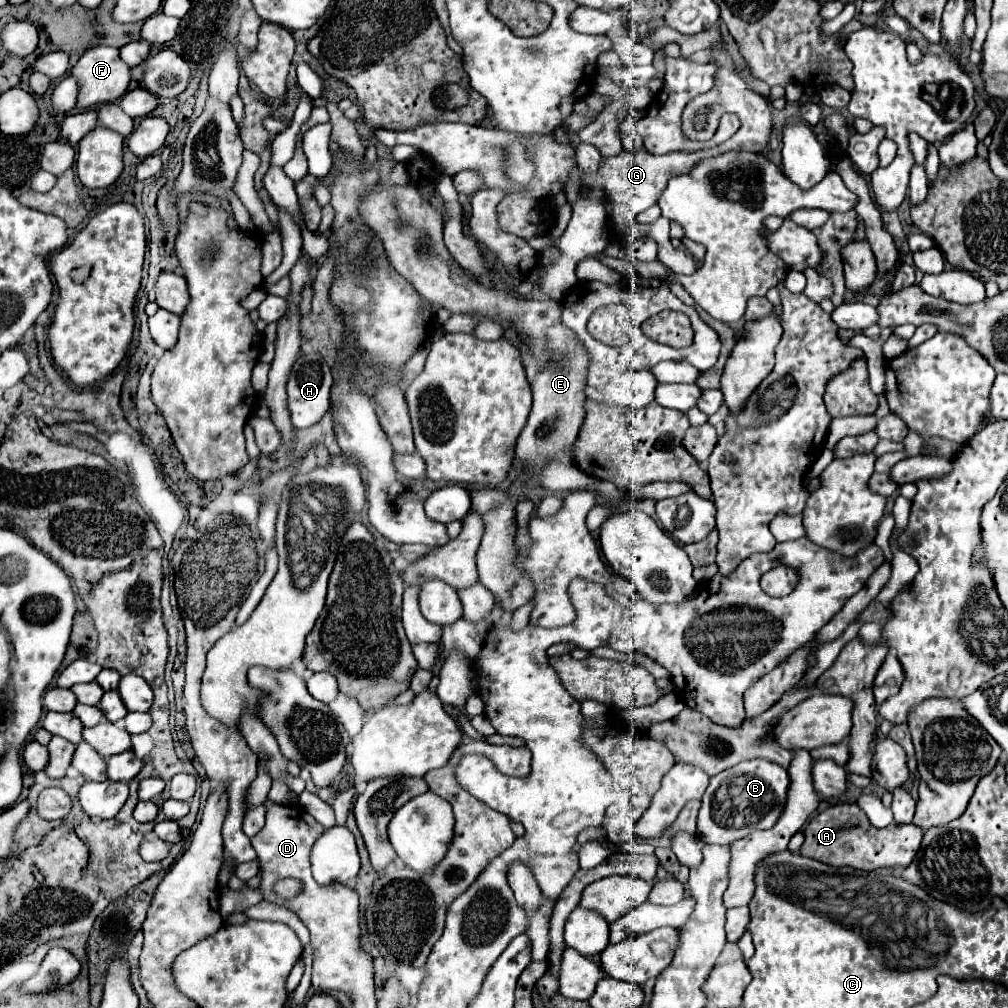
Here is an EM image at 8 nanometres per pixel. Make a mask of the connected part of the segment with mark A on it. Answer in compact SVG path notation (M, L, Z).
M842 803L842 805L832 805L822 813L818 813L816 817L812 817L812 821L804 829L804 837L806 839L798 853L826 865L834 865L834 867L850 865L864 871L872 871L880 867L902 869L910 865L910 861L914 859L922 841L922 829L918 829L912 823L910 825L892 823L884 829L878 829L868 821L868 817L862 813L858 805Z

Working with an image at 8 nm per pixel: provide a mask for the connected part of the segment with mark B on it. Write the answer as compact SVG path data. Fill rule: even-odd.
M768 759L742 761L710 777L710 785L702 795L702 807L698 811L698 837L704 843L730 845L756 829L770 829L784 809L788 785L790 779L786 769Z

